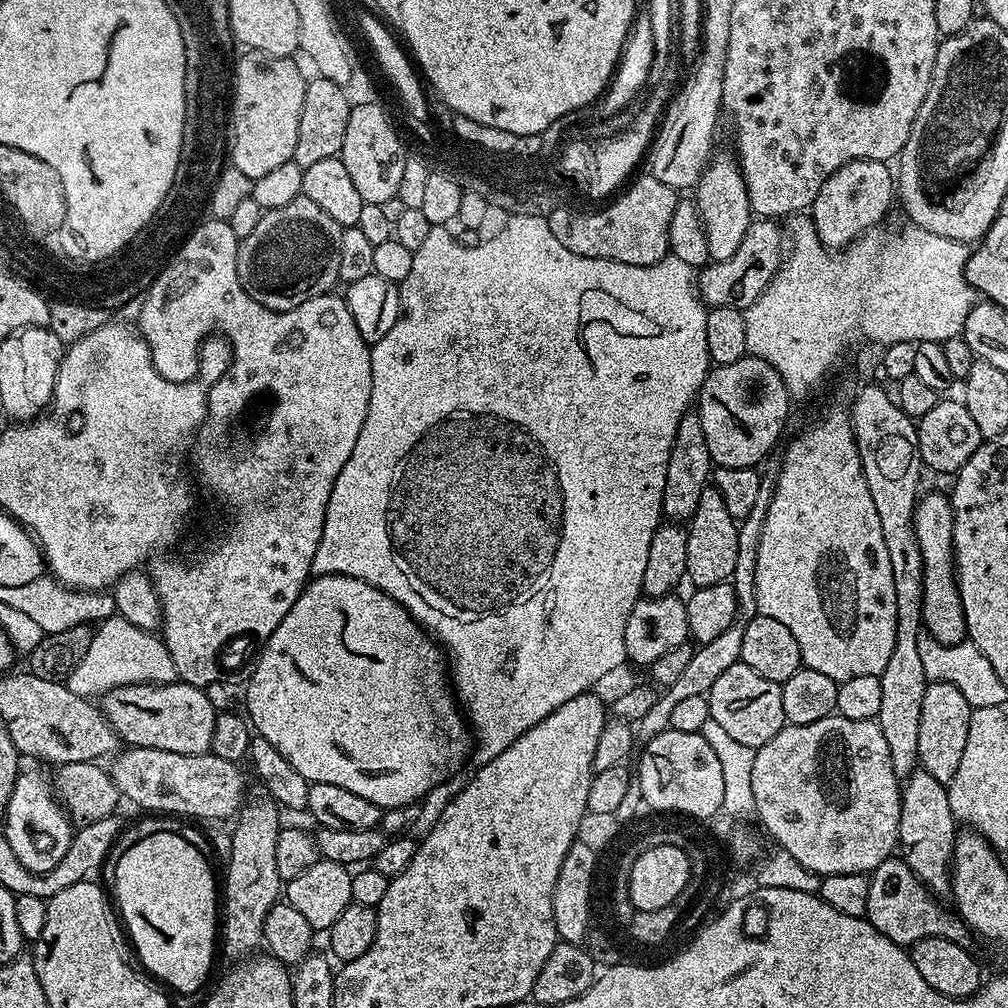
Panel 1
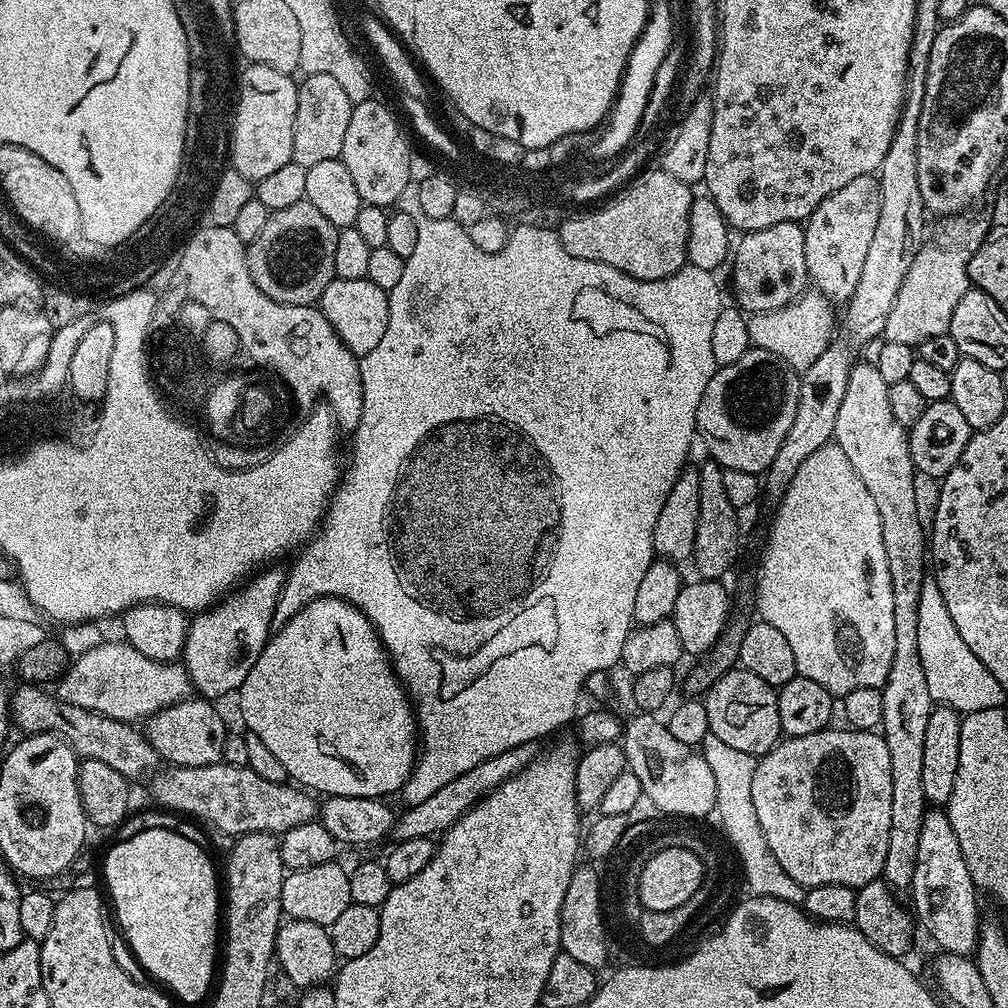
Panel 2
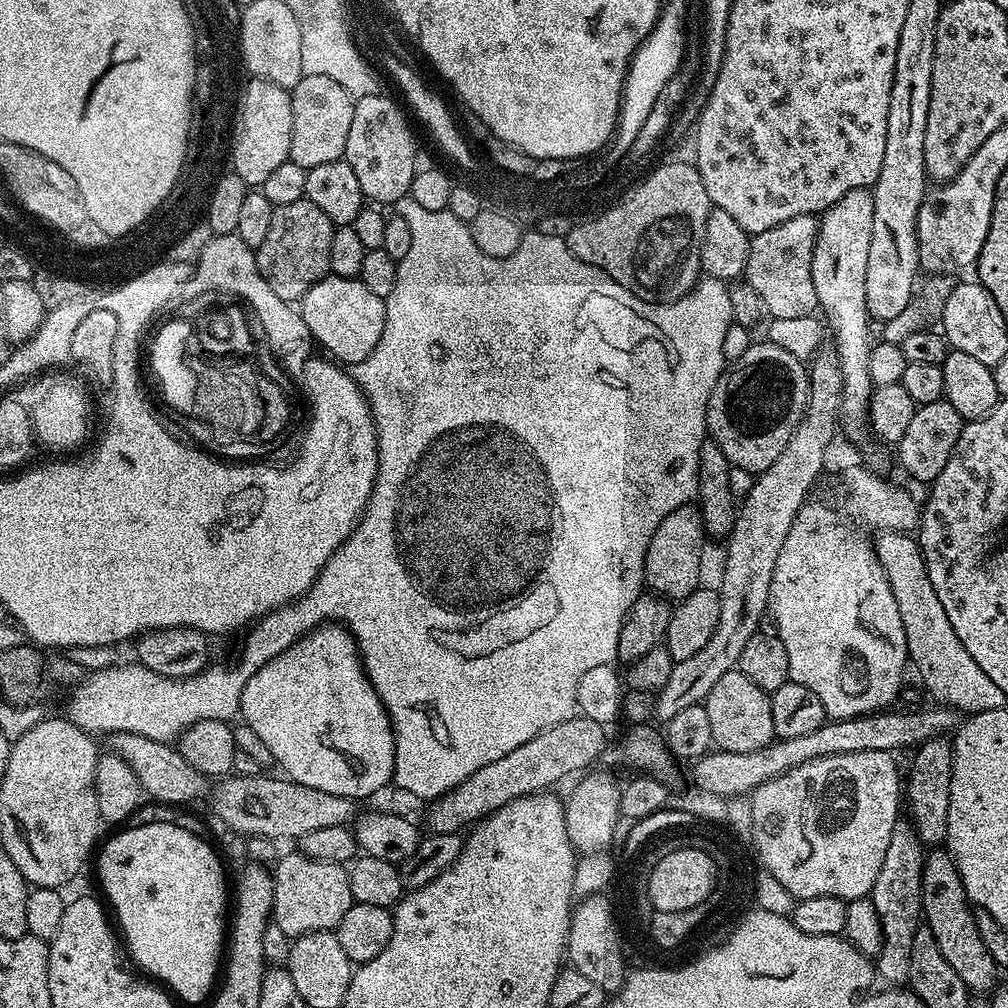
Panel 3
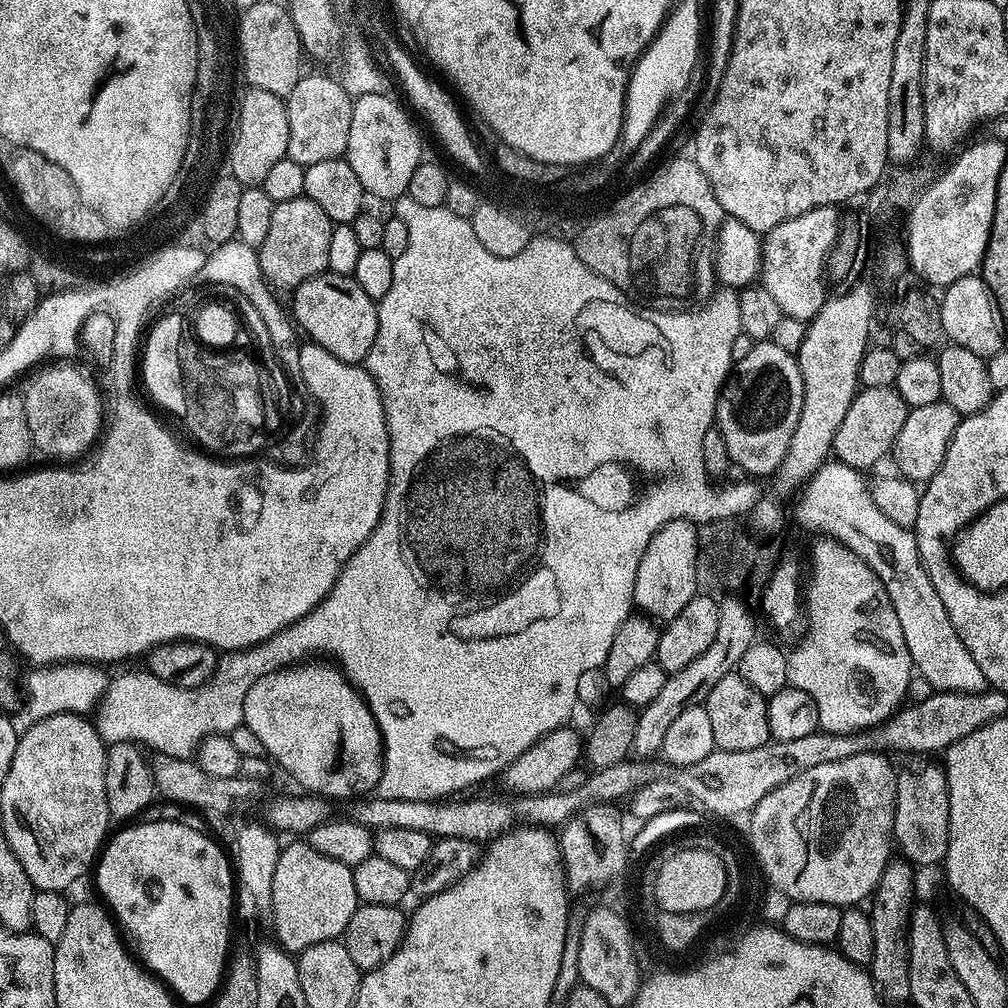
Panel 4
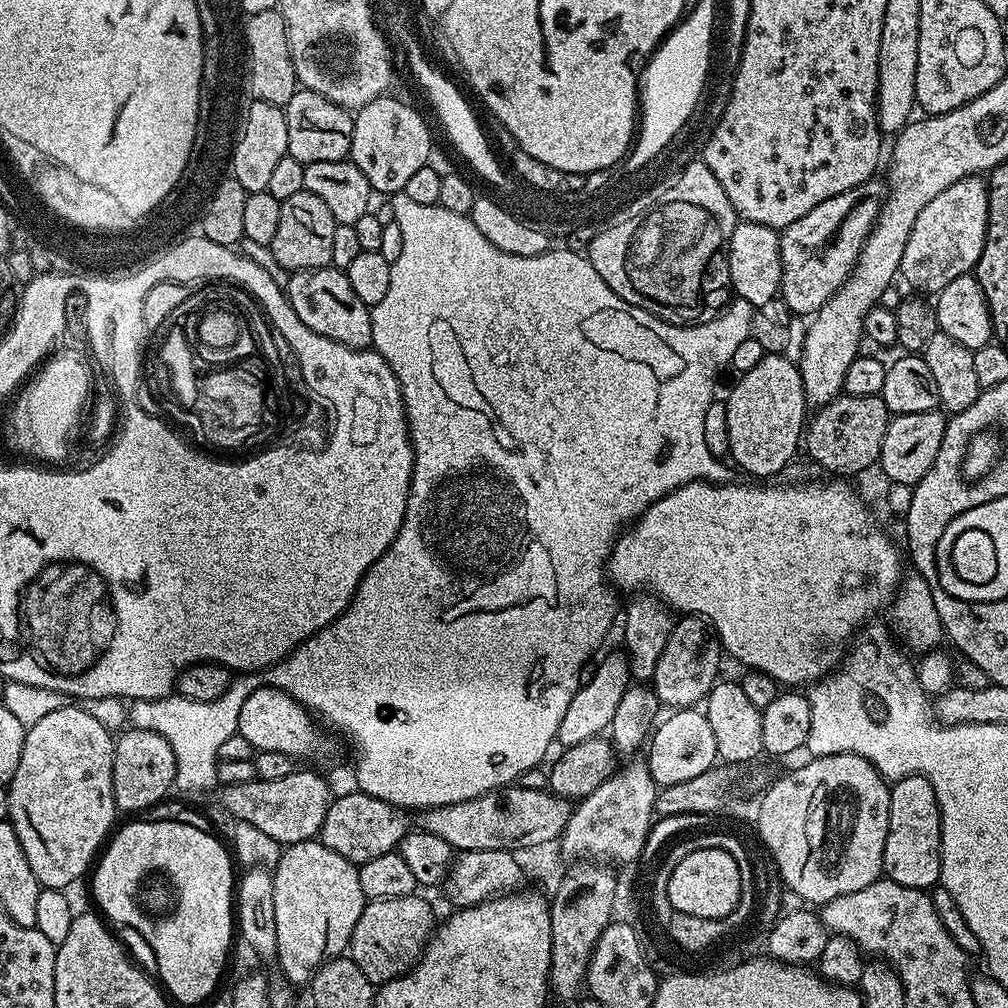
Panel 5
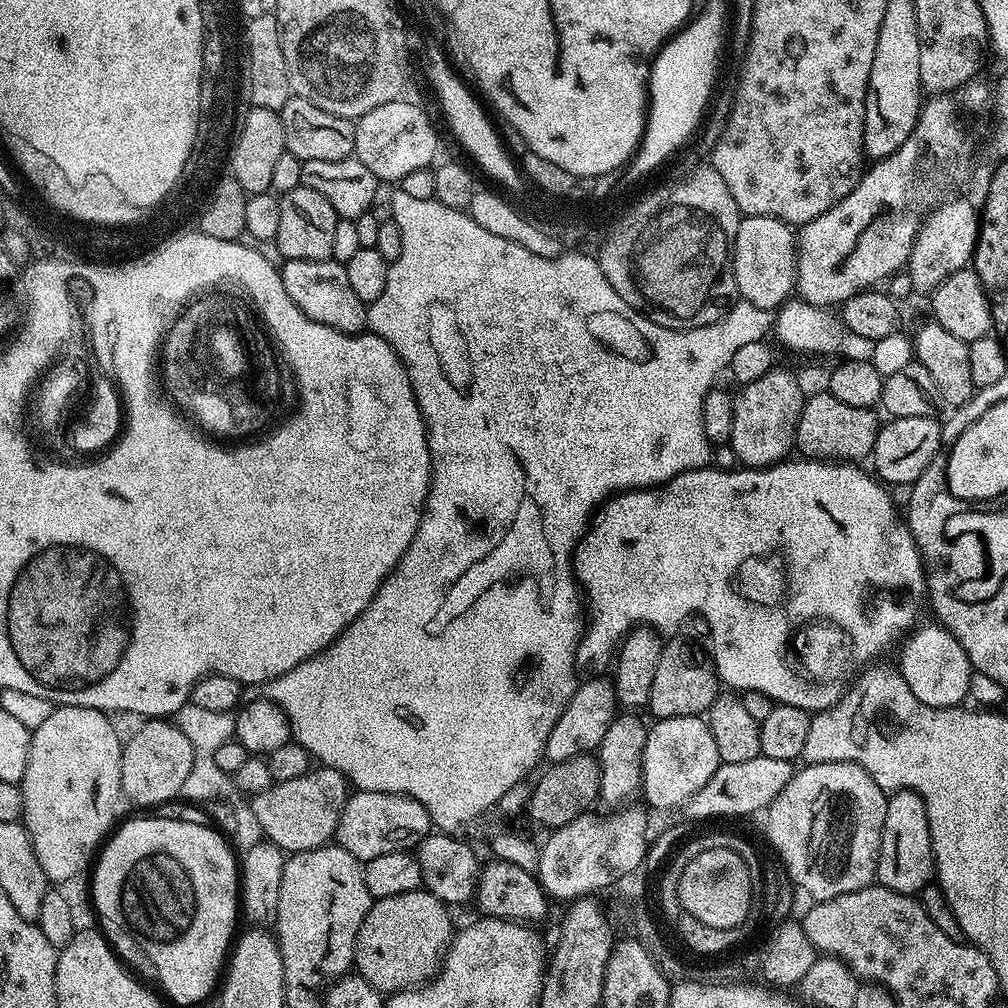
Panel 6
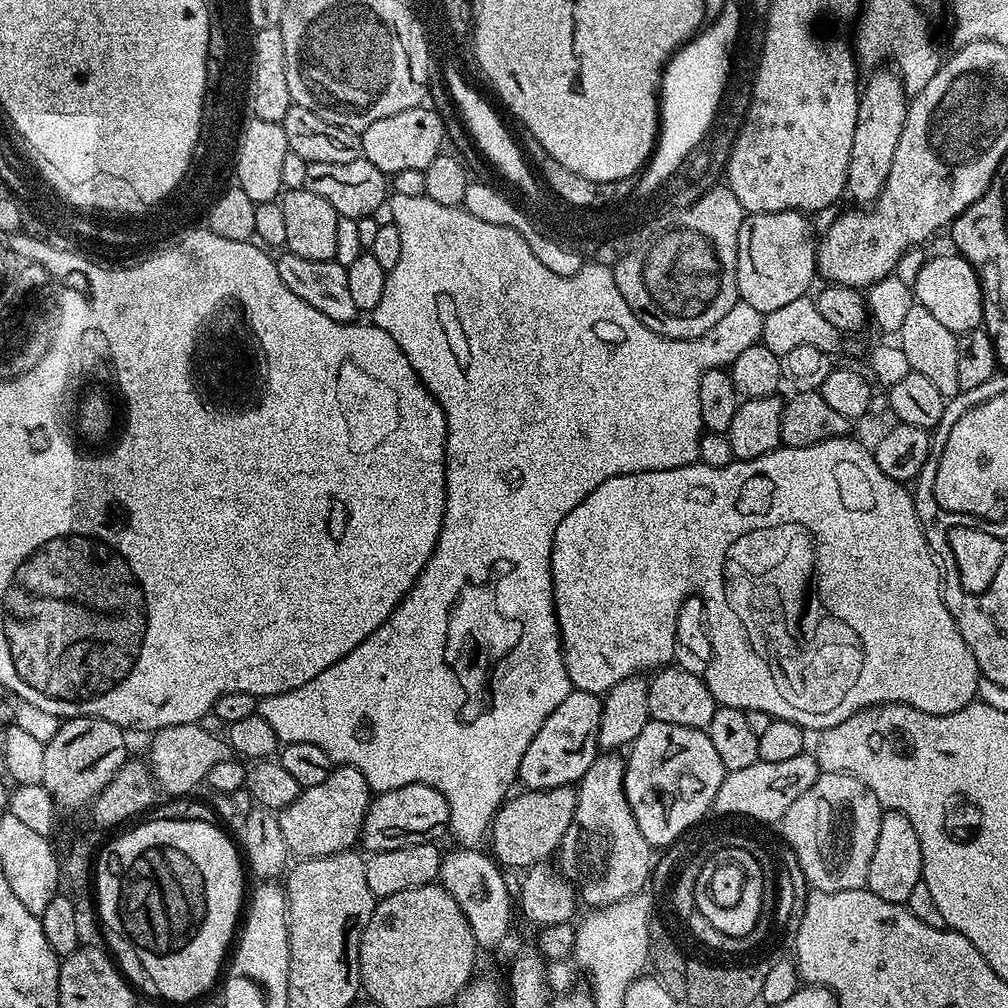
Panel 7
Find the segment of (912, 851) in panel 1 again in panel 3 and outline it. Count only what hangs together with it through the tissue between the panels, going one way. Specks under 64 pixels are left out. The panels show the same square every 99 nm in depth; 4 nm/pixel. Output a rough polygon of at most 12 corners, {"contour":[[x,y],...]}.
{"contour":[[951,852],[927,853],[922,920],[969,993],[998,984]]}

